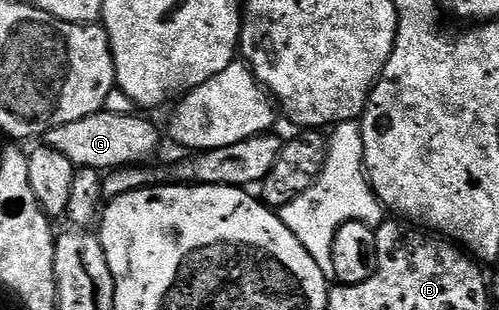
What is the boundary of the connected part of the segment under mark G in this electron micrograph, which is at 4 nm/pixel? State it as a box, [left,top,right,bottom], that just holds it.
[45,111,161,171]

